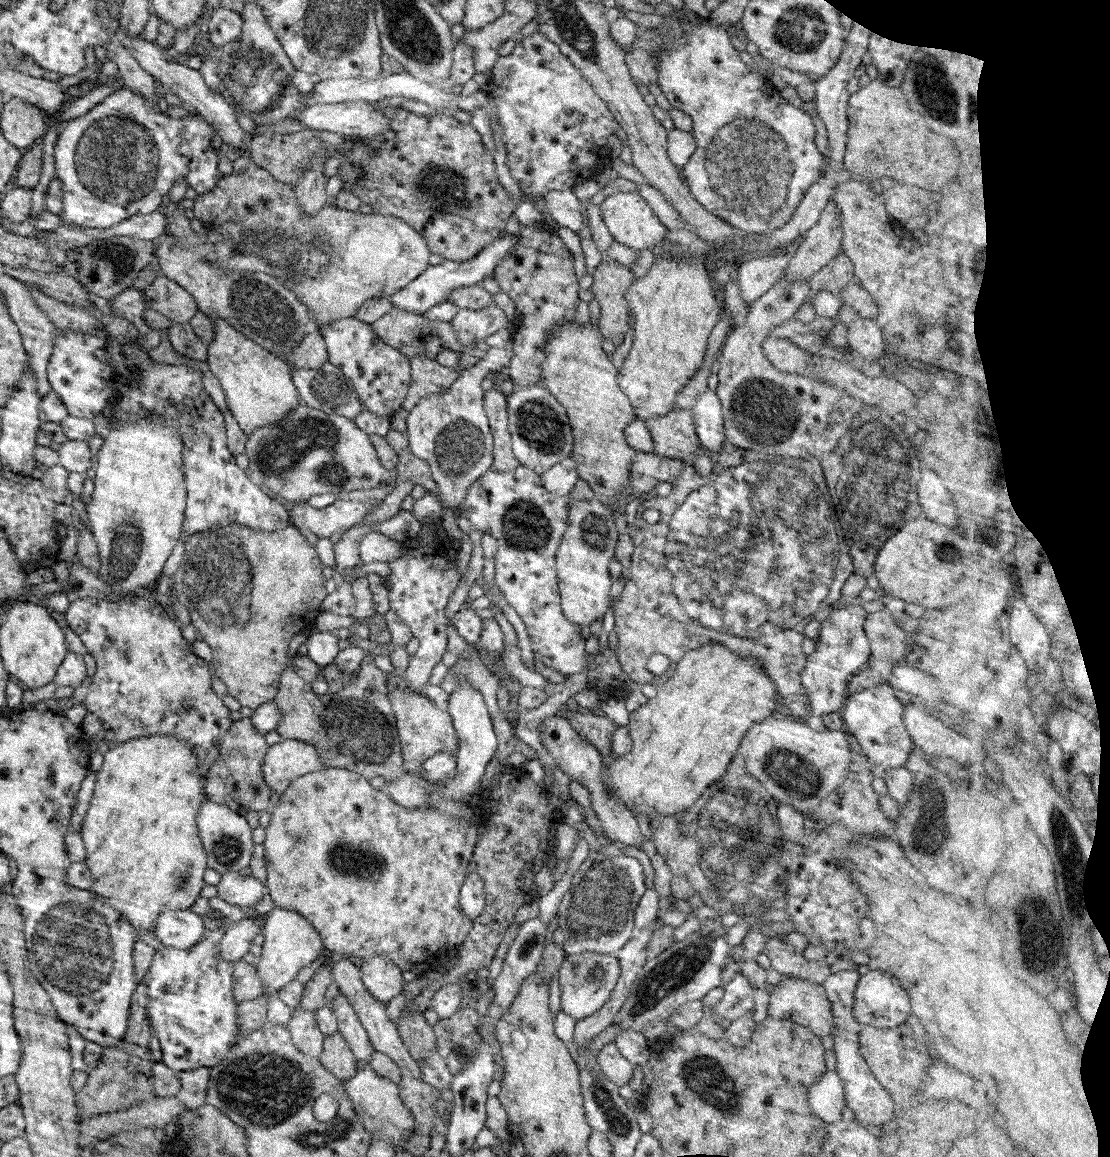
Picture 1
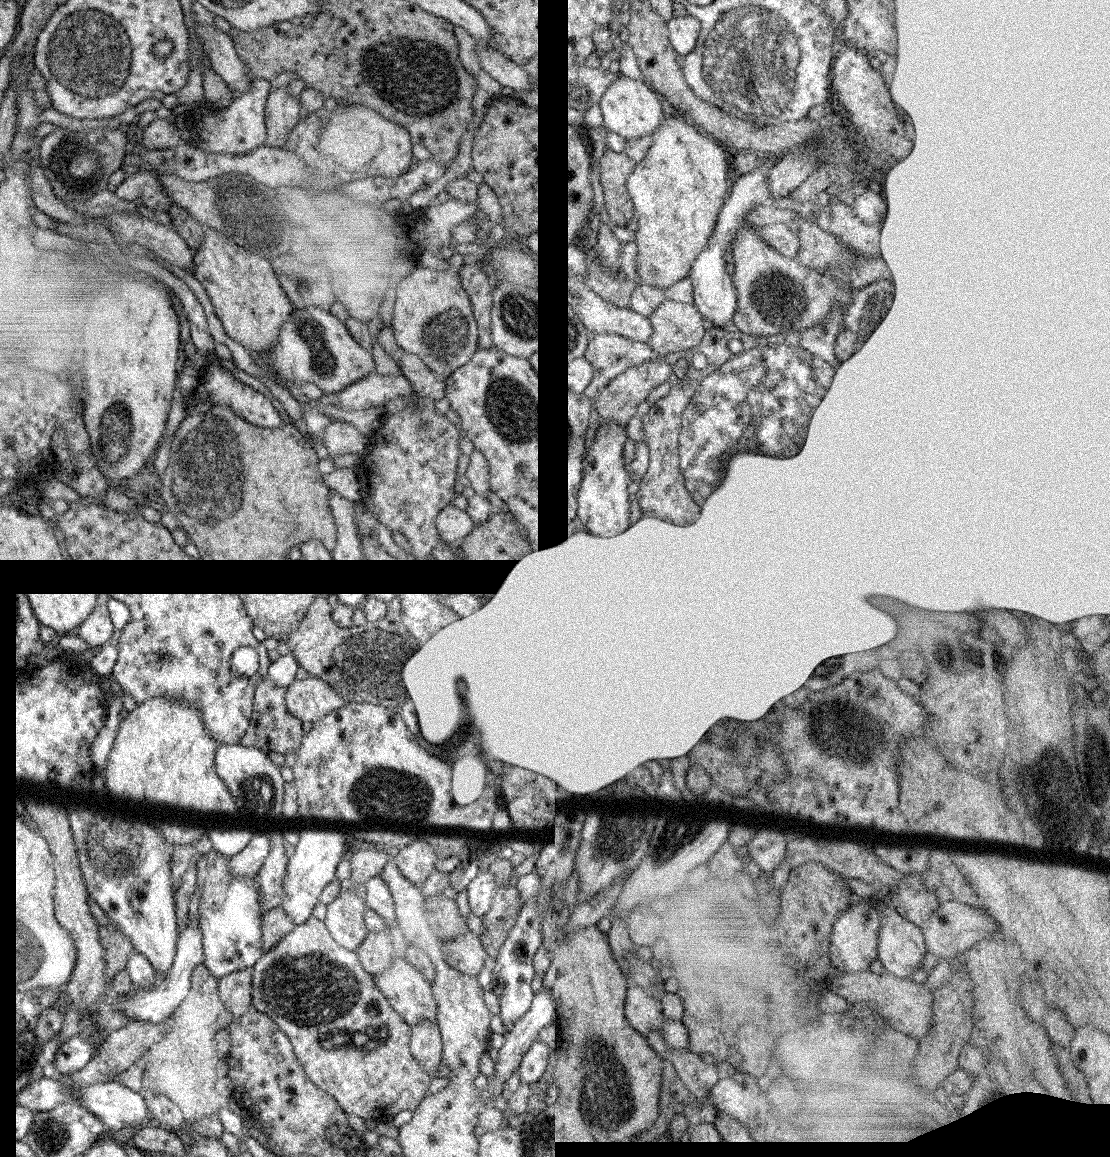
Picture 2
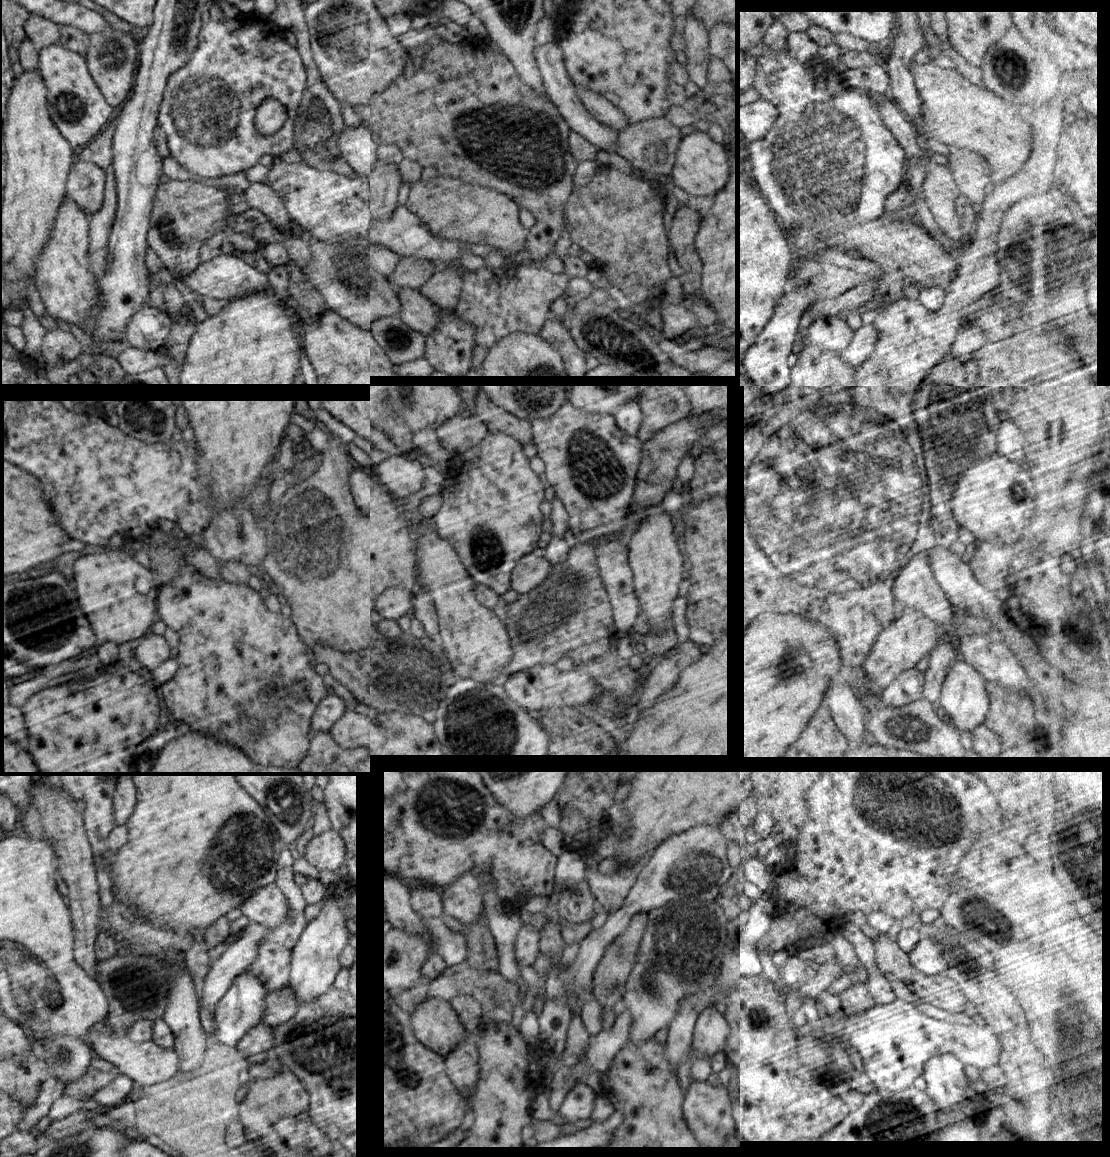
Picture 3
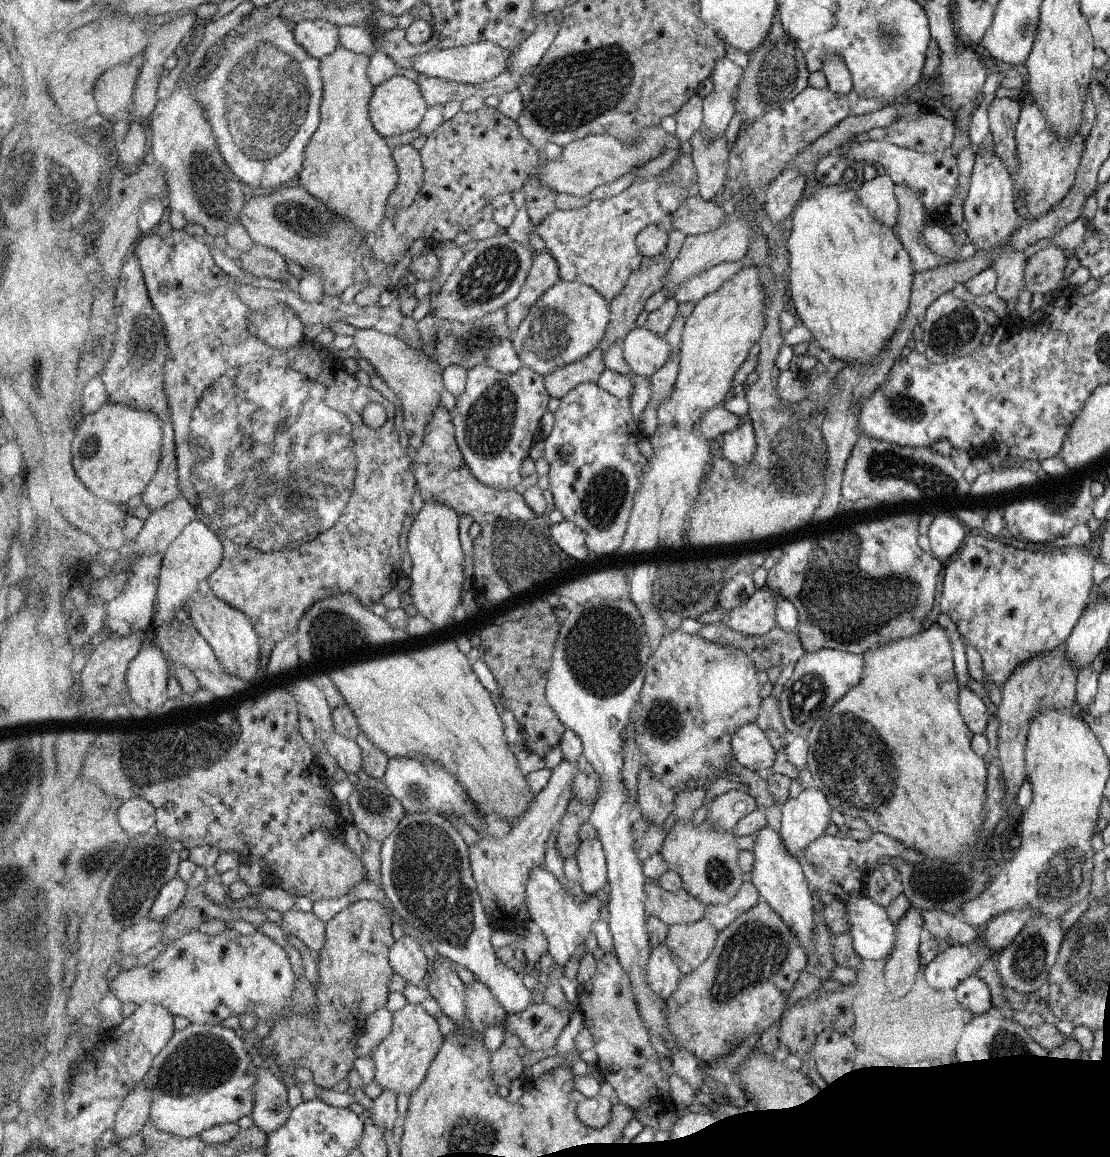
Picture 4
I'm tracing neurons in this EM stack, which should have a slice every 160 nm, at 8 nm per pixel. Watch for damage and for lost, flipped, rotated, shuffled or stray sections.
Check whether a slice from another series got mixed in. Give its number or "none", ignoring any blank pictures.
none

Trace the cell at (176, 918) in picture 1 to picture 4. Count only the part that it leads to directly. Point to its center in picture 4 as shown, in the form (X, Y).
(802, 820)

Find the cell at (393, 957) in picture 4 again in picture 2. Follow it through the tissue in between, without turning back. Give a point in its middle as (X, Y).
(645, 929)

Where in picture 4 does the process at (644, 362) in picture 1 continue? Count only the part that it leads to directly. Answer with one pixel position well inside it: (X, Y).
(347, 166)

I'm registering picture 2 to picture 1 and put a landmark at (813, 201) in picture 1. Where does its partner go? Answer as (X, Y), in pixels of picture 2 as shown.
(817, 84)

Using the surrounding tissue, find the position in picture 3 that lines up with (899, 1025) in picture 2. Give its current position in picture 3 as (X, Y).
(929, 1130)

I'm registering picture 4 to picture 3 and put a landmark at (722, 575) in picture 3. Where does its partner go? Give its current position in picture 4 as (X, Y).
(369, 538)

